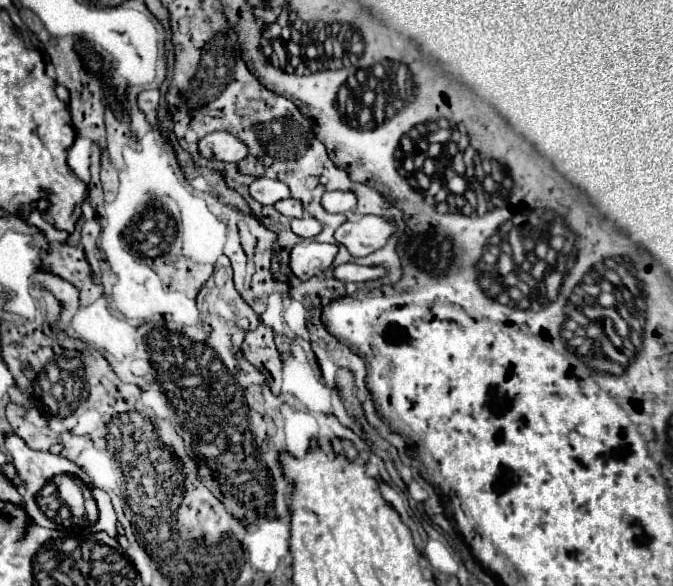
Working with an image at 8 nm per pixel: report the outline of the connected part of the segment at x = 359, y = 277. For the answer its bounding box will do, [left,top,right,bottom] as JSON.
[334,264,386,282]

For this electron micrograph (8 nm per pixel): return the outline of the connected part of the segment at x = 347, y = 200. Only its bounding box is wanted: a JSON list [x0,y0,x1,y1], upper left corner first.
[322,192,356,214]

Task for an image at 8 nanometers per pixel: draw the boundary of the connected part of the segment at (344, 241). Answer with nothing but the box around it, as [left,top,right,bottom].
[334,216,394,256]

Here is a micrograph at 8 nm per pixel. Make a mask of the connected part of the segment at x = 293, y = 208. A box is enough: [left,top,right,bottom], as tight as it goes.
[274,198,302,218]

